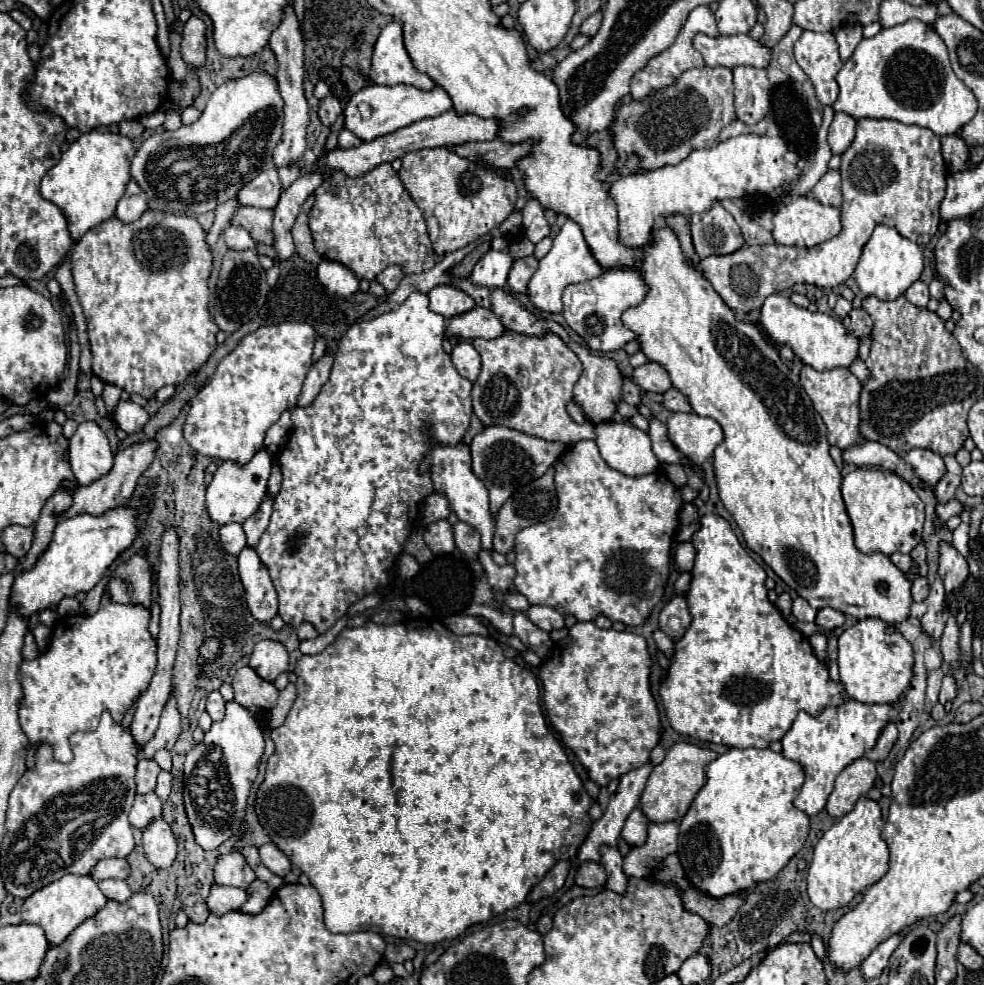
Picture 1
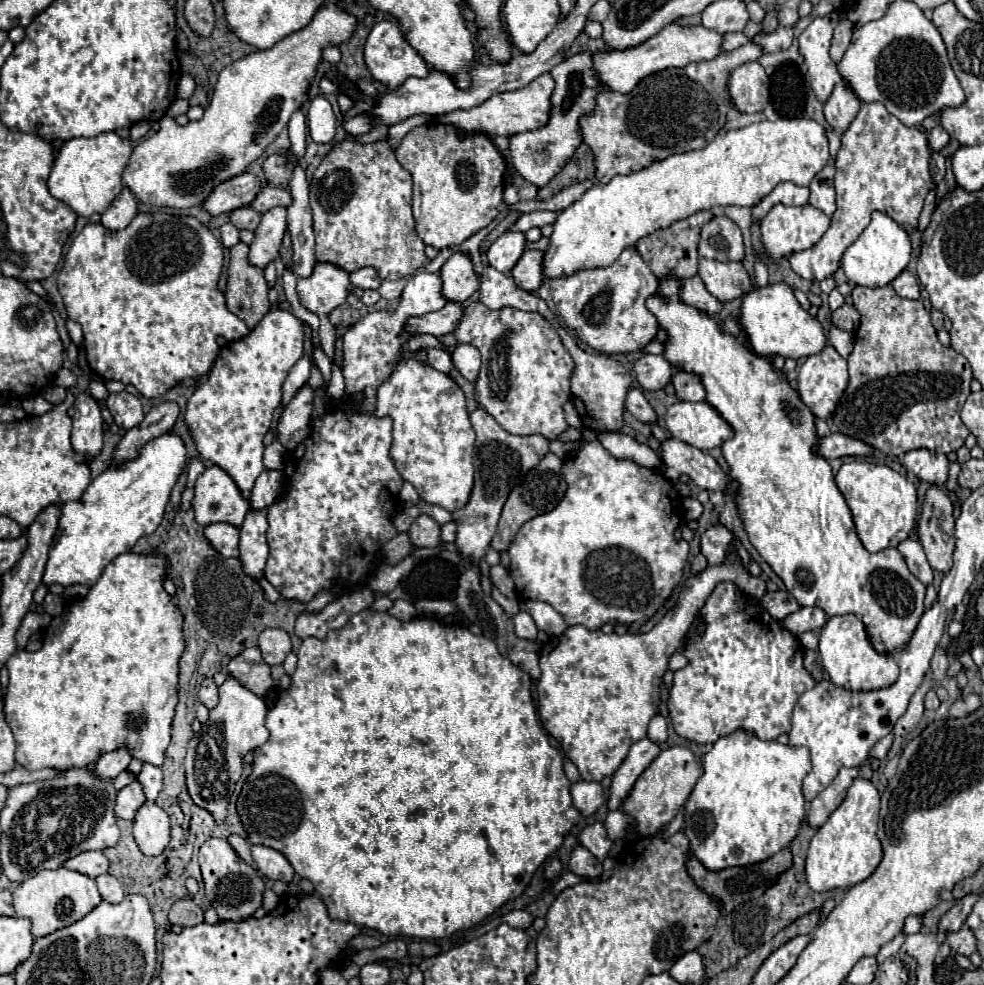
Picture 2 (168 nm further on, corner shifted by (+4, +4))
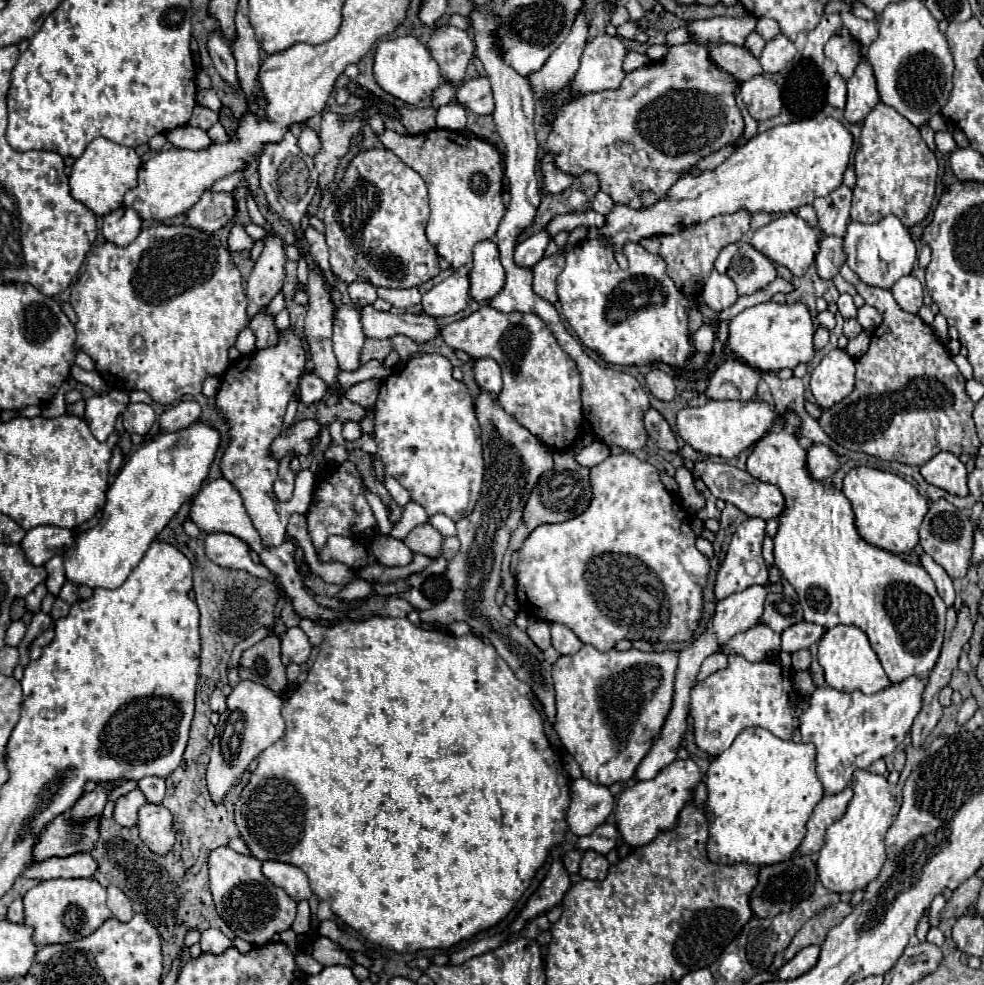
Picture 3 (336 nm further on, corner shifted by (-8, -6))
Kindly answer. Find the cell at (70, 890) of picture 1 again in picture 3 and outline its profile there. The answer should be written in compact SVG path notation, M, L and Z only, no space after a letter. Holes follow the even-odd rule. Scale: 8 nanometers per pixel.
M75 878L75 880L45 880L27 890L23 896L25 904L25 924L35 930L33 942L43 948L49 944L65 944L95 932L111 912L105 904L107 892L95 878Z

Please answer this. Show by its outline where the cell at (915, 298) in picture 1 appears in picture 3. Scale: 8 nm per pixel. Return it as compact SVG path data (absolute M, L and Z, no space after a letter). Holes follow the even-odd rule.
M903 276L901 280L895 282L891 288L897 304L911 314L917 314L921 304L923 304L923 286L915 276Z

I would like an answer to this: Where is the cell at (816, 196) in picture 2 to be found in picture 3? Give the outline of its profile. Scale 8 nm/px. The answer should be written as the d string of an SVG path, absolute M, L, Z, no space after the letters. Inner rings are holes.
M841 184L833 192L823 198L813 200L813 208L817 210L819 228L827 236L843 238L849 224L849 210L851 210L851 188Z

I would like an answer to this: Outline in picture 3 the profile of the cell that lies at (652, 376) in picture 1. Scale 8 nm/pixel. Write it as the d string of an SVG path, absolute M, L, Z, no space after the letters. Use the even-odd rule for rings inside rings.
M653 368L653 370L647 374L645 380L647 380L649 392L651 392L655 398L669 402L669 400L673 400L673 398L677 396L675 380L673 380L673 376L669 376L667 372Z

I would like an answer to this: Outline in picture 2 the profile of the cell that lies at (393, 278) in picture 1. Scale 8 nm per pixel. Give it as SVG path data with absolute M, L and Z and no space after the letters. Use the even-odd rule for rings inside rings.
M359 268L349 274L349 282L351 282L351 286L361 288L361 290L367 290L367 288L377 290L381 284L381 278L377 278L377 270L373 270L373 268Z

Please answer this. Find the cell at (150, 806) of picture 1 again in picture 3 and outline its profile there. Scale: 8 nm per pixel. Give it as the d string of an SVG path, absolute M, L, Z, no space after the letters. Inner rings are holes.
M139 788L131 790L127 796L121 796L117 800L117 804L115 804L115 814L113 814L115 822L121 824L121 826L125 826L125 828L137 826L137 812L139 812L139 808L145 802L147 800L145 800L145 796L143 796L143 792Z

